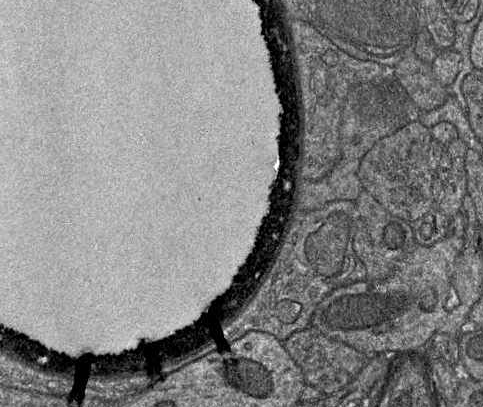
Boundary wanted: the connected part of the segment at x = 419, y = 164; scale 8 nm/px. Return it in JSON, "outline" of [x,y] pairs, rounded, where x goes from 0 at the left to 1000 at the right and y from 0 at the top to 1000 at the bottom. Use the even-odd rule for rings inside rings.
{"outline":[[[867,292],[789,339],[752,386],[739,430],[752,462],[810,528],[855,548],[901,509],[894,484],[899,423],[886,405],[892,317]]]}

